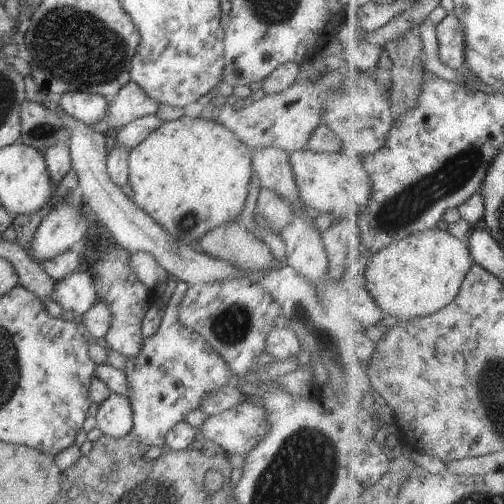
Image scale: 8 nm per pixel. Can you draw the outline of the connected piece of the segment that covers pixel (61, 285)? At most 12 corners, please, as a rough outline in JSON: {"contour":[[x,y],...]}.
{"contour":[[87,271],[55,282],[50,298],[63,311],[82,315],[97,301]]}

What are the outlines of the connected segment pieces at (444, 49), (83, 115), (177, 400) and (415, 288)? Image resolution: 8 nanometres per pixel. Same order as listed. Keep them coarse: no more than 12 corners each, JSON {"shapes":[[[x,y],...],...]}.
{"shapes":[[[450,13],[436,26],[440,60],[450,68],[466,63],[464,28]],[[83,91],[54,98],[74,119],[91,126],[105,116],[108,100]],[[177,280],[155,334],[122,368],[143,448],[233,374],[179,322]],[[444,227],[369,256],[358,279],[406,321],[451,304],[474,263]]]}

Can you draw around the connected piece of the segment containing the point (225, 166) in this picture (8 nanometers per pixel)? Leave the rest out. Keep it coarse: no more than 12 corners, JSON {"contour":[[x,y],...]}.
{"contour":[[164,121],[128,152],[133,202],[192,246],[241,221],[250,148]]}

